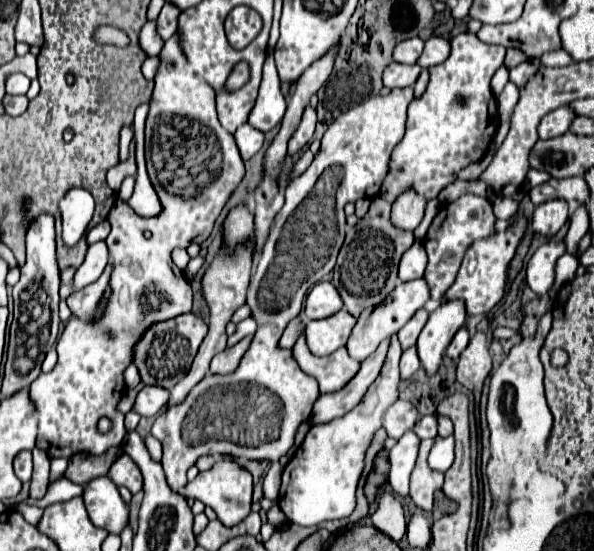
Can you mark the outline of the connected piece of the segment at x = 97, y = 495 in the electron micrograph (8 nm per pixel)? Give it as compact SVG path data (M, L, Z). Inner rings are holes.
M108 476L90 480L84 488L84 502L94 526L108 530L110 534L122 534L130 522L130 508L122 500L118 486Z

